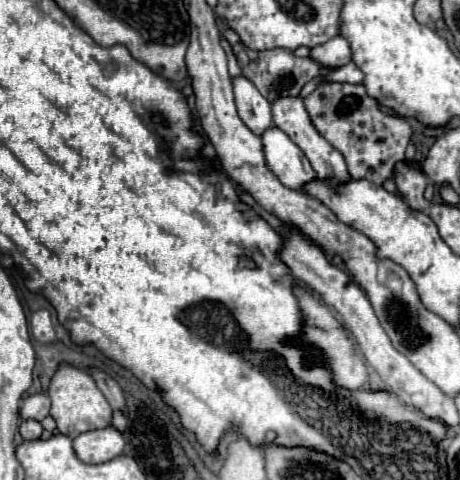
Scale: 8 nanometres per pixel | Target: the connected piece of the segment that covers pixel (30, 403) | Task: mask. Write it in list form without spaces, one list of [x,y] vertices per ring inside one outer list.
[[[32,394],[24,400],[22,408],[20,408],[20,416],[26,420],[26,418],[32,418],[32,420],[44,420],[50,412],[50,398],[46,394]]]

